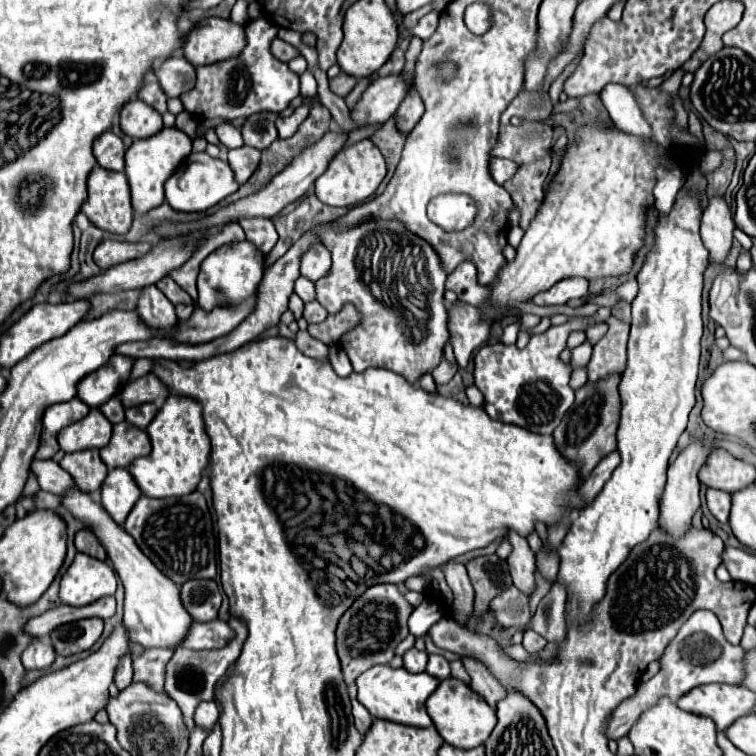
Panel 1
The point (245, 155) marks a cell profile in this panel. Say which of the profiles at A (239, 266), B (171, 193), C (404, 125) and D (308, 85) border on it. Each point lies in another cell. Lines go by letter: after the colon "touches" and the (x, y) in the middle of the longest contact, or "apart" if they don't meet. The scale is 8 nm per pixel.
A: apart
B: touches (233, 173)
C: apart
D: apart

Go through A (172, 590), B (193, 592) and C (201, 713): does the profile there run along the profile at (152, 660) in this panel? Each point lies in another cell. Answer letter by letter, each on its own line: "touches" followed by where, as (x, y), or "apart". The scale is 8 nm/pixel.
A: touches (159, 647)
B: apart
C: apart

